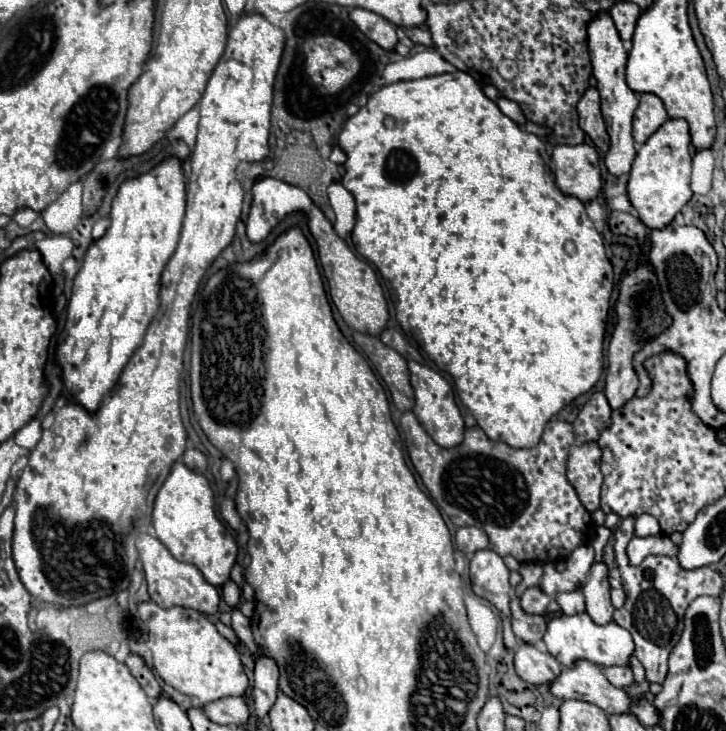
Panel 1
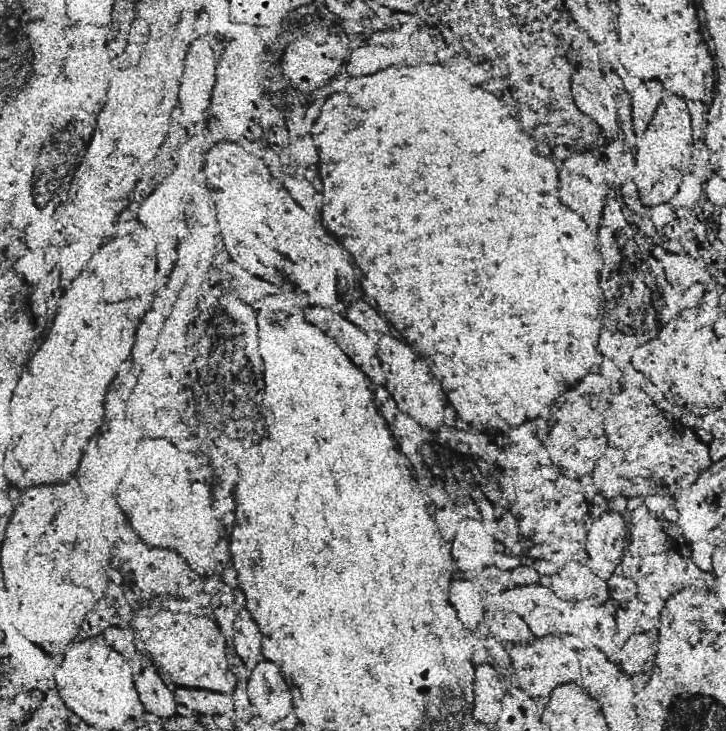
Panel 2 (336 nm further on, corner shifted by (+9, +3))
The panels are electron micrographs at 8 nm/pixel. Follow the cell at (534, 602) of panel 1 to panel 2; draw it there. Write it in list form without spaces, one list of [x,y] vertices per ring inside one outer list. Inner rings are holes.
[[[518,565],[512,571],[512,579],[514,579],[514,585],[516,587],[522,587],[522,585],[538,585],[538,573],[532,567],[528,567],[528,565]]]

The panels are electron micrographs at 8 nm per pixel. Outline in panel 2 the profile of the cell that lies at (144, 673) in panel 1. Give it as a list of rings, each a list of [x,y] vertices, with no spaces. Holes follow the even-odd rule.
[[[110,627],[110,629],[106,629],[104,643],[108,647],[112,647],[116,653],[120,653],[126,661],[130,661],[132,655],[136,653],[134,633],[130,629],[122,629],[122,627]]]

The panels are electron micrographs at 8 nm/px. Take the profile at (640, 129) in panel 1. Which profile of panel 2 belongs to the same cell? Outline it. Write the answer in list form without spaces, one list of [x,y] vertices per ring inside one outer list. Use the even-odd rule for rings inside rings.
[[[658,81],[640,83],[630,95],[630,123],[636,139],[642,137],[644,127],[652,121],[658,101],[664,97],[664,91]]]

